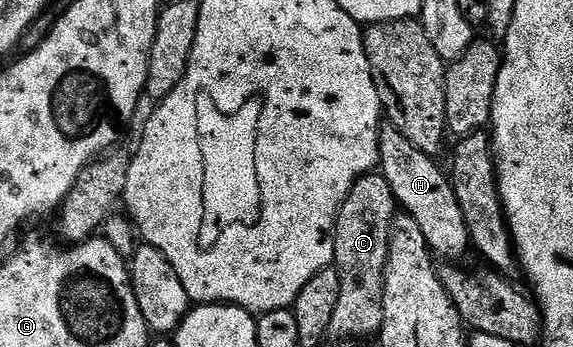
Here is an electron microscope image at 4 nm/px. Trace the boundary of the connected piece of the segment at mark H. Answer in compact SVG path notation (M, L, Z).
M392 126L382 127L379 134L379 158L377 159L380 175L391 186L393 196L403 209L404 215L415 218L423 238L427 238L430 252L438 257L446 256L446 261L457 262L461 255L470 251L471 245L467 234L467 222L463 222L463 210L459 210L459 198L455 198L453 181L437 165L434 157L423 154L423 150L411 146L403 134Z

